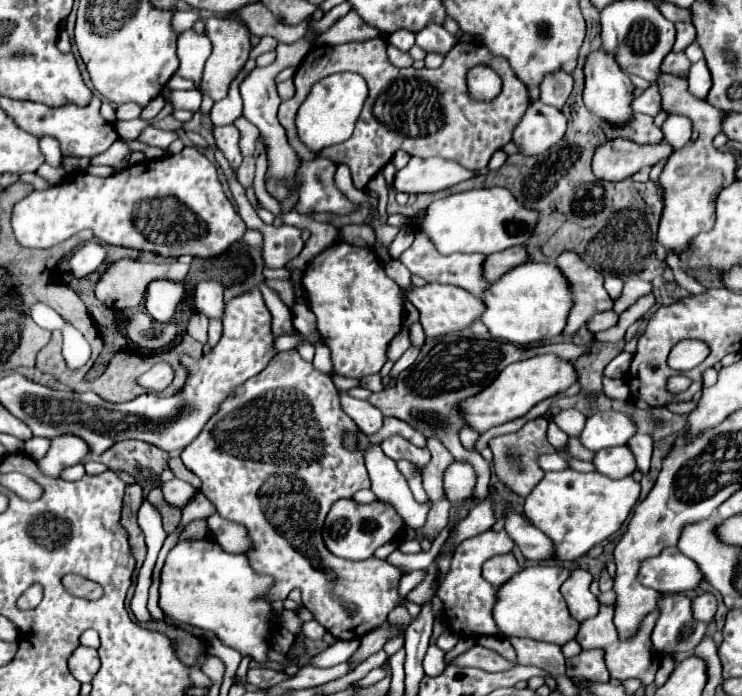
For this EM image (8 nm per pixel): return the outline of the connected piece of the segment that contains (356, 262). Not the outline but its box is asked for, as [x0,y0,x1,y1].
[302,241,404,379]

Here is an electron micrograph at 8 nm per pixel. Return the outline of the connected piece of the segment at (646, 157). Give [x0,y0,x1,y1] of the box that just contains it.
[592,139,674,181]

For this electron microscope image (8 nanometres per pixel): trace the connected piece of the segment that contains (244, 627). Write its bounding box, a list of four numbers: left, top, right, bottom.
[160,539,278,665]

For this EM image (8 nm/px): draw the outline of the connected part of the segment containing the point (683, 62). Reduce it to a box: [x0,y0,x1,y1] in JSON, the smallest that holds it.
[660,51,690,79]

